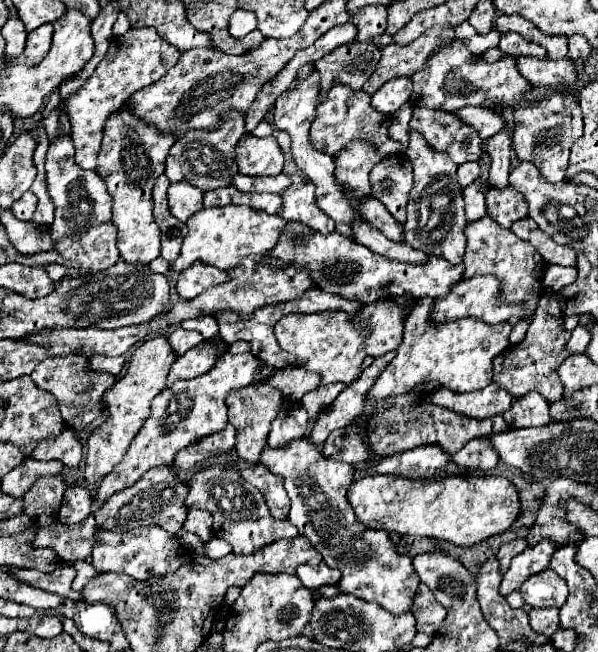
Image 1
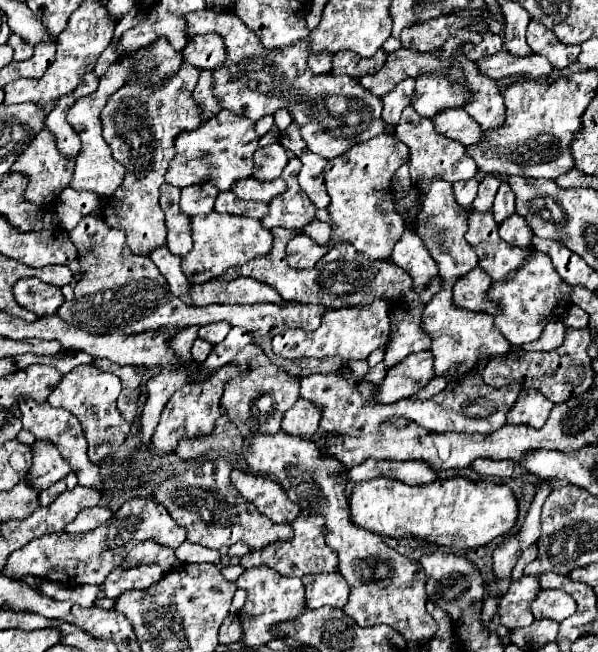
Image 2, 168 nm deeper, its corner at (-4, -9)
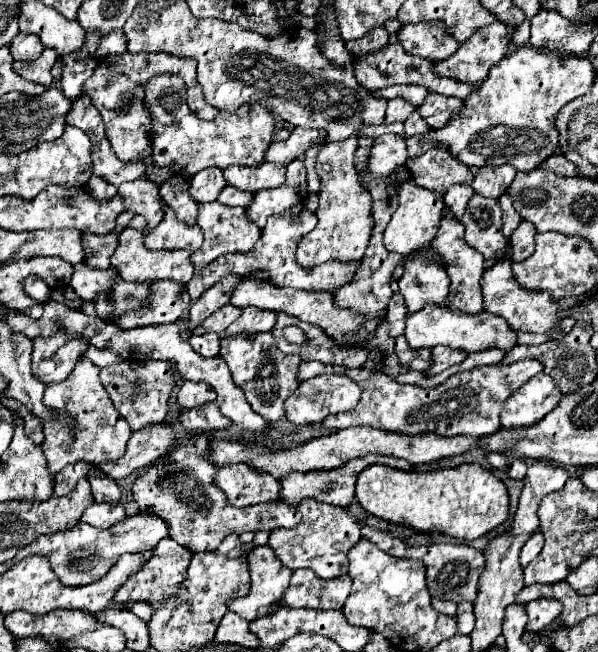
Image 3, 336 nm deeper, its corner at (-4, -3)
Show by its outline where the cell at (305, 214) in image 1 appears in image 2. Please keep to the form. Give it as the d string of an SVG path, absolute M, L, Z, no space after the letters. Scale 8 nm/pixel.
M290 158L288 166L282 172L282 180L288 184L286 192L282 192L278 198L270 200L270 204L268 204L270 210L268 210L266 218L262 218L262 226L266 226L266 228L282 226L282 228L300 230L302 226L306 226L308 222L314 220L316 208L310 202L310 198L306 198L302 188L298 186L298 170L300 170L300 160Z

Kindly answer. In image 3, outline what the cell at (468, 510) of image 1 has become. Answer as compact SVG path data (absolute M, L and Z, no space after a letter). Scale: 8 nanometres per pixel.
M460 464L456 468L442 468L430 472L404 472L390 466L368 466L356 482L360 506L376 516L397 525L412 526L420 532L440 532L460 540L476 540L486 532L508 520L508 490L502 480L478 464Z

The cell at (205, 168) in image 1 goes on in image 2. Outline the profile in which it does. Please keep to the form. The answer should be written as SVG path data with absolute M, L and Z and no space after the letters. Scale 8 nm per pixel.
M228 110L218 112L214 118L204 122L198 130L186 130L174 140L176 156L170 160L166 170L166 182L178 188L192 186L198 182L212 182L218 190L230 190L230 186L246 176L252 176L252 156L258 148L260 136L254 132L254 122L230 114Z

